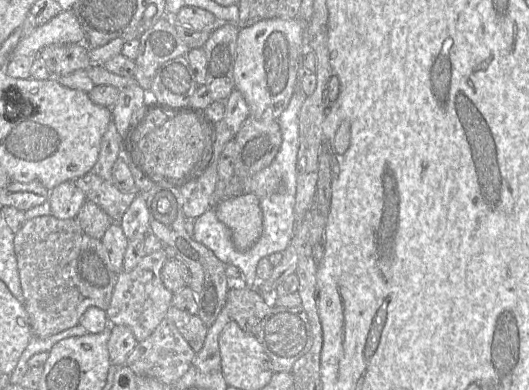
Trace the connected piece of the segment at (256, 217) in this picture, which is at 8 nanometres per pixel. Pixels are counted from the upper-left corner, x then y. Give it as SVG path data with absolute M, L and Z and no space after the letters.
M253 193L229 197L214 208L217 218L231 231L232 241L239 251L247 251L260 238L263 216L260 198Z

